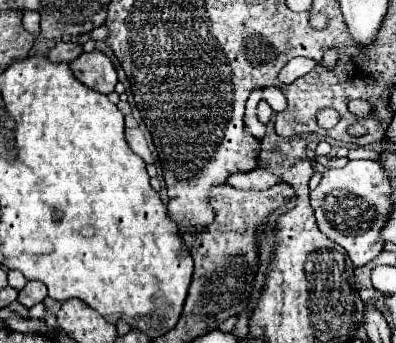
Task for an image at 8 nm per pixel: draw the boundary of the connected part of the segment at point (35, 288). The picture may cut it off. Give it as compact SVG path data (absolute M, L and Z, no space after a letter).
M28 282L28 286L18 294L18 302L28 308L34 304L40 304L46 296L48 296L46 286L42 286L40 282Z

